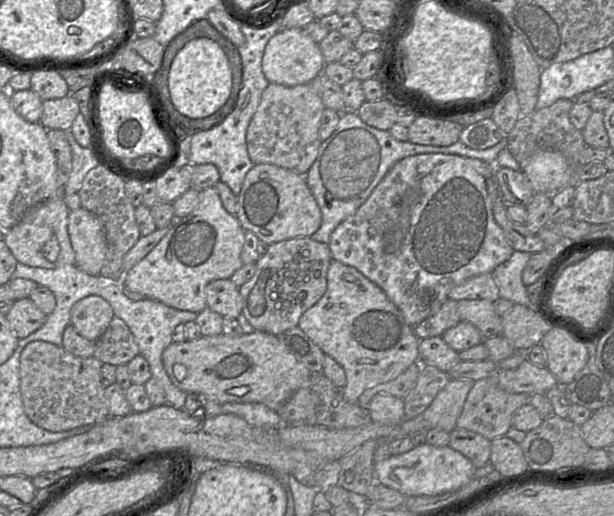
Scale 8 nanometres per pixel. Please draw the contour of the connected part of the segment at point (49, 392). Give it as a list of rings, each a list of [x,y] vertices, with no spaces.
[[[46,341],[28,343],[20,355],[20,393],[24,411],[29,419],[42,429],[66,432],[87,429],[109,417],[105,387],[101,382],[101,363],[94,357],[81,358]]]

